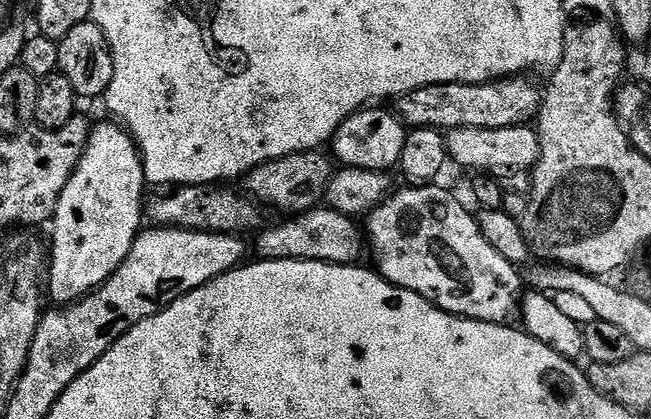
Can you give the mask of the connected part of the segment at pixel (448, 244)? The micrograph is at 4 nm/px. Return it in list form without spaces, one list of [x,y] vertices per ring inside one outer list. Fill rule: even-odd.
[[[442,184],[404,186],[400,191],[393,191],[374,211],[368,213],[366,223],[366,248],[370,260],[372,256],[371,263],[383,280],[426,298],[443,312],[465,316],[468,320],[507,325],[511,321],[508,319],[521,311],[521,269],[502,258],[502,254],[486,242],[476,216],[468,213],[459,198]]]

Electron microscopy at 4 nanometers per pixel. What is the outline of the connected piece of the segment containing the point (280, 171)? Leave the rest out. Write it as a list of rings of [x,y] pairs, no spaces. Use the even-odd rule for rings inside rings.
[[[327,151],[295,152],[260,164],[243,177],[242,184],[248,195],[253,196],[265,208],[277,208],[284,212],[280,214],[299,214],[309,212],[323,201],[333,171],[334,164]]]

